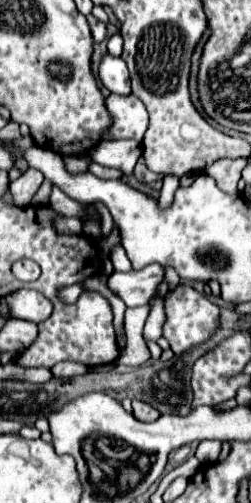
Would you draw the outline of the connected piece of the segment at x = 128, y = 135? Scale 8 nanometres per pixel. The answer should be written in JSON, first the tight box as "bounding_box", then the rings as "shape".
{"bounding_box":[103,95,148,140],"shape":[[[110,95],[106,99],[106,107],[112,113],[114,127],[104,133],[103,140],[144,139],[148,129],[148,113],[136,95]]]}

